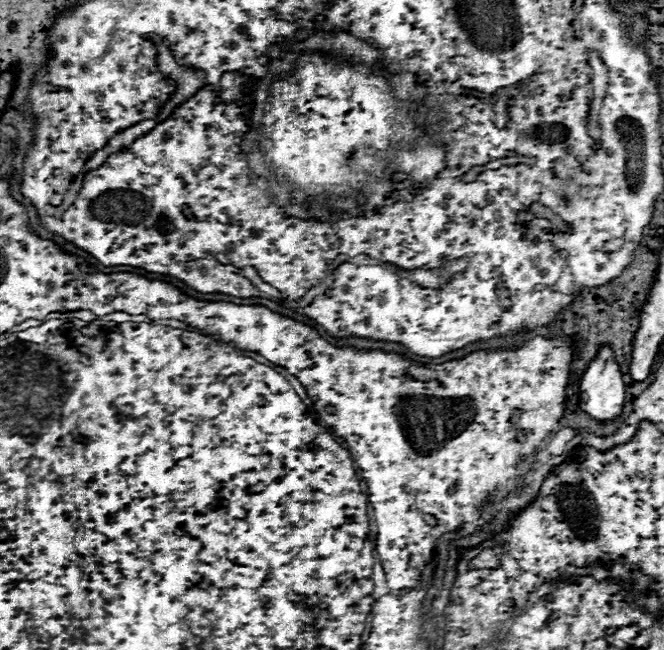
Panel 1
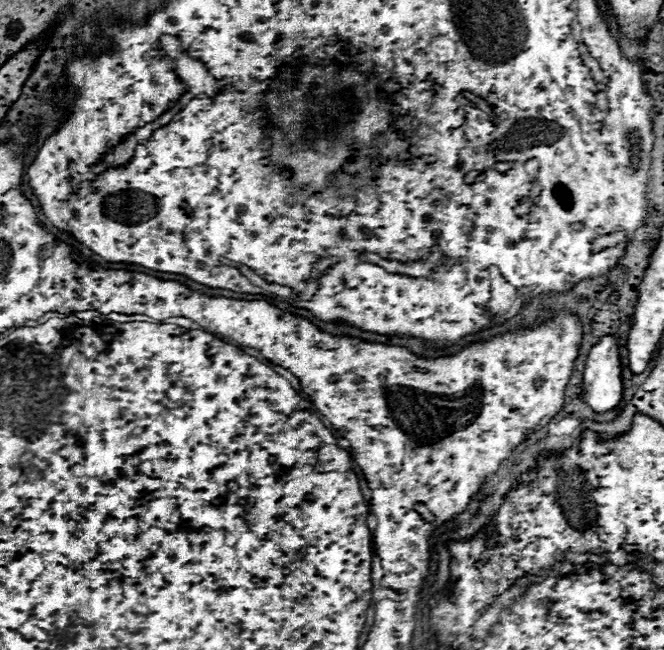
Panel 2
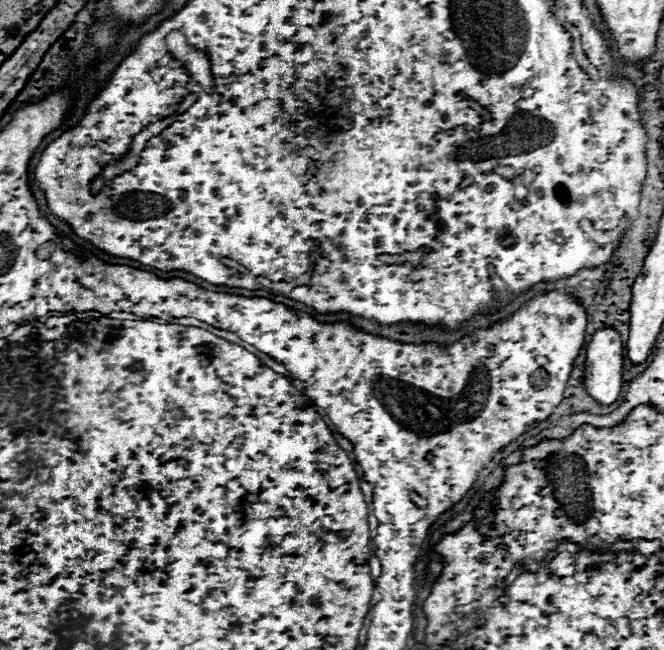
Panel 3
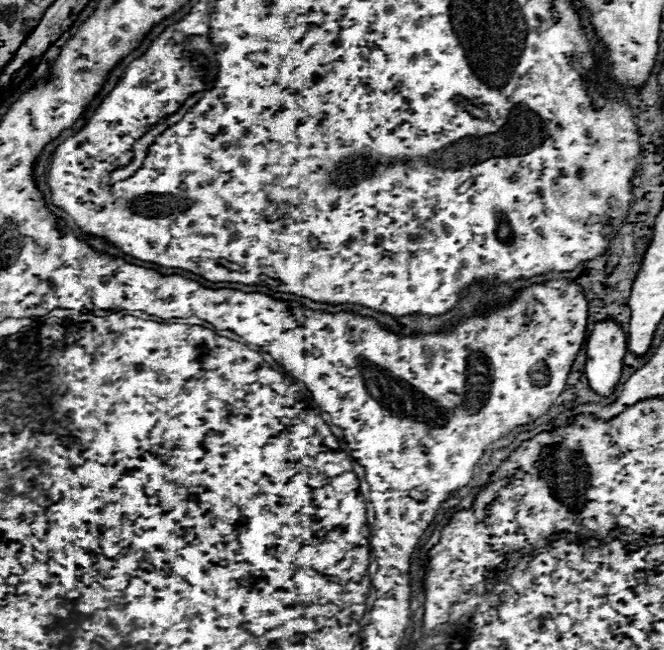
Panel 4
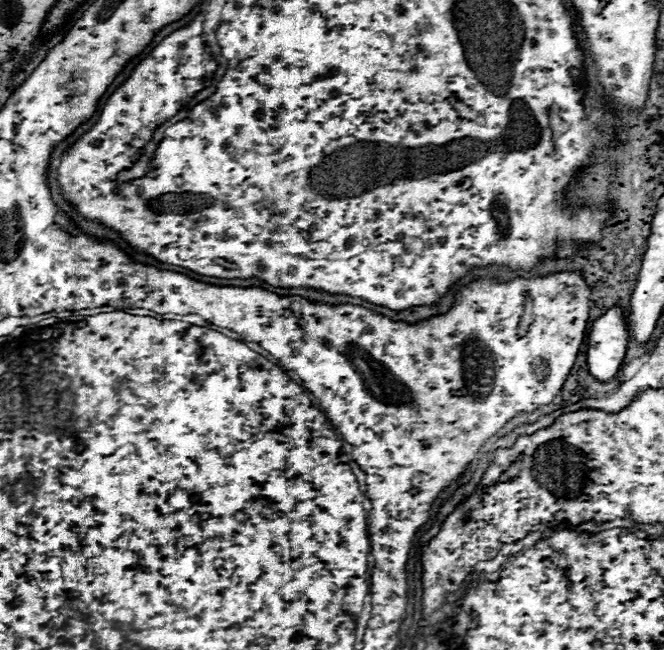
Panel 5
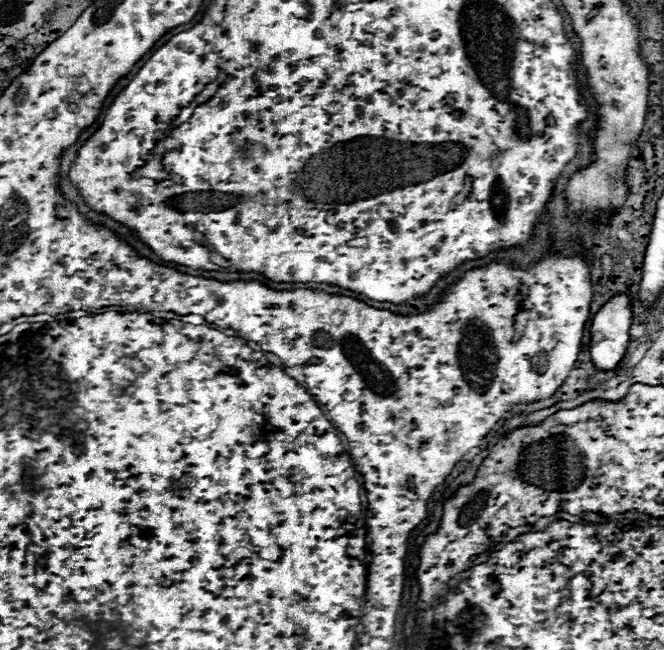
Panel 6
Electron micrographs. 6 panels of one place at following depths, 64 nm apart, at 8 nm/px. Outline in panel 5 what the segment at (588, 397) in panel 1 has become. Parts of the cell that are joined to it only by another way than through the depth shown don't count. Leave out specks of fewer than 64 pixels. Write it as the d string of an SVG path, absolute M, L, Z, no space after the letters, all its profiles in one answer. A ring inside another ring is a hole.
M610 308L592 324L588 336L588 372L598 382L610 382L622 368L630 342L628 324L620 308Z

